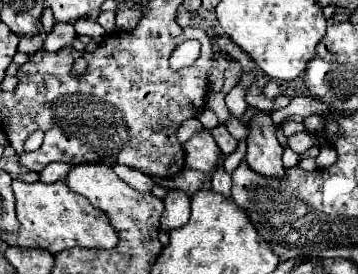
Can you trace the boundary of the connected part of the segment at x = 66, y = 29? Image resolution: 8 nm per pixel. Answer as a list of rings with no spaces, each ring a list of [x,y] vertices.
[[[55,22],[53,30],[47,34],[47,38],[43,40],[43,50],[45,52],[55,52],[55,50],[61,50],[63,46],[71,44],[73,38],[75,38],[75,30],[73,30],[73,24],[69,22]]]

